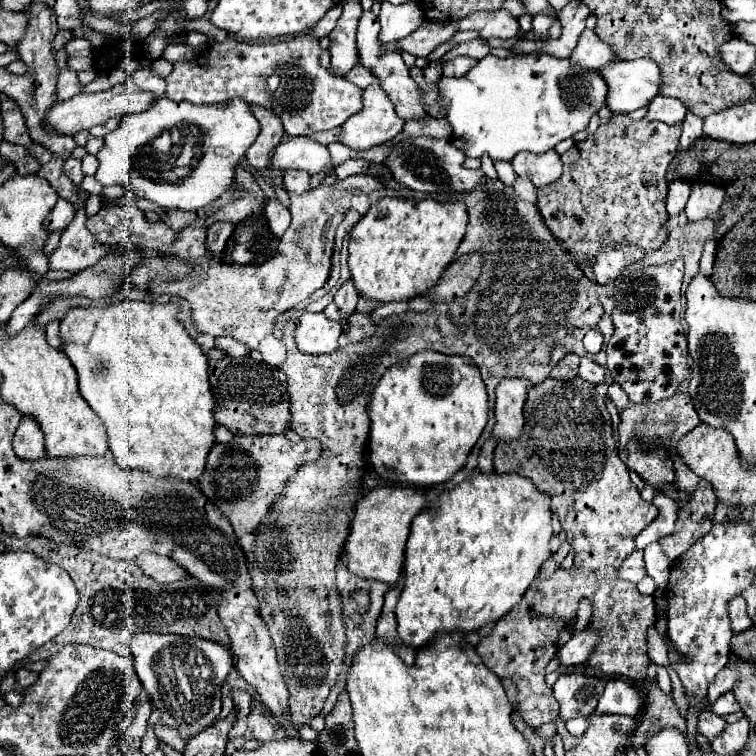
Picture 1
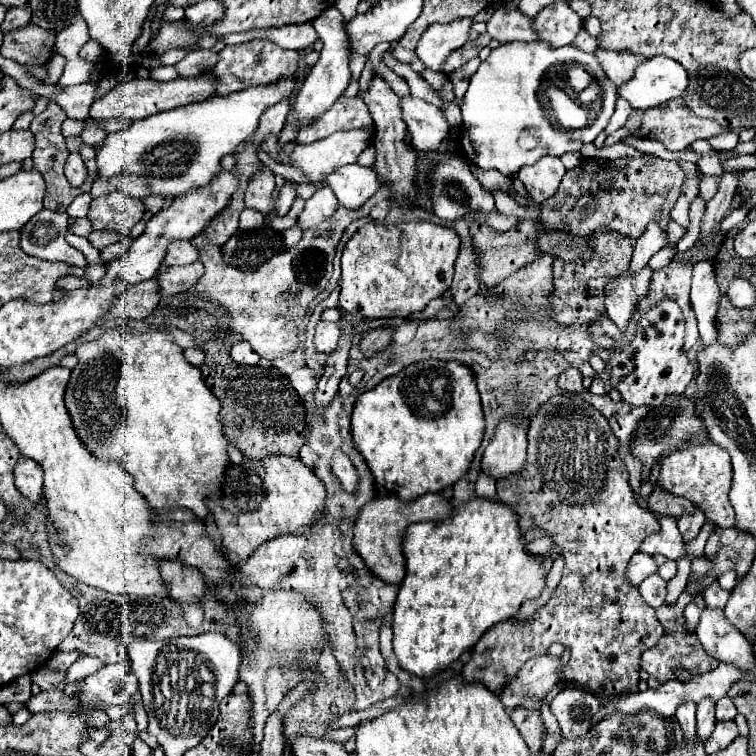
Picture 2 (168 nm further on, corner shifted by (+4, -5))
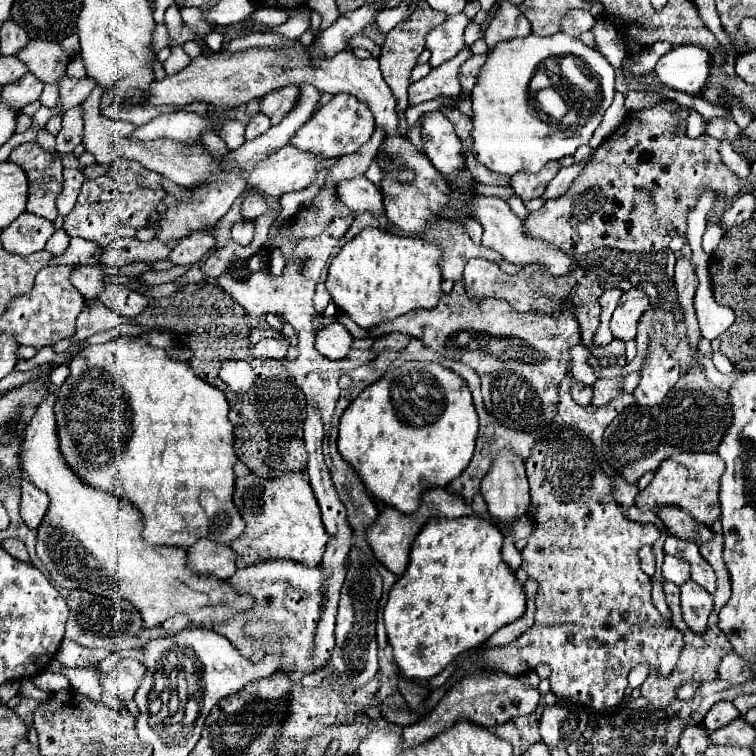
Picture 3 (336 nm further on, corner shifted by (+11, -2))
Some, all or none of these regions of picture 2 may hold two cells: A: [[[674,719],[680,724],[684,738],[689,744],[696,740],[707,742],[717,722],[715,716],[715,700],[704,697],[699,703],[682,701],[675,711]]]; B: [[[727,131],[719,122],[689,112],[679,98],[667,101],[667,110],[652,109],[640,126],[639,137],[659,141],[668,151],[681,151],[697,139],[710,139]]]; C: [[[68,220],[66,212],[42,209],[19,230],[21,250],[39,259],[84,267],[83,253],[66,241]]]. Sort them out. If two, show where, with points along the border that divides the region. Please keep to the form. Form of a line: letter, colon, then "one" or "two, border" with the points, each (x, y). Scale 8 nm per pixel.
A: two, border (697, 704), (695, 713), (695, 730), (697, 735)
B: one
C: one

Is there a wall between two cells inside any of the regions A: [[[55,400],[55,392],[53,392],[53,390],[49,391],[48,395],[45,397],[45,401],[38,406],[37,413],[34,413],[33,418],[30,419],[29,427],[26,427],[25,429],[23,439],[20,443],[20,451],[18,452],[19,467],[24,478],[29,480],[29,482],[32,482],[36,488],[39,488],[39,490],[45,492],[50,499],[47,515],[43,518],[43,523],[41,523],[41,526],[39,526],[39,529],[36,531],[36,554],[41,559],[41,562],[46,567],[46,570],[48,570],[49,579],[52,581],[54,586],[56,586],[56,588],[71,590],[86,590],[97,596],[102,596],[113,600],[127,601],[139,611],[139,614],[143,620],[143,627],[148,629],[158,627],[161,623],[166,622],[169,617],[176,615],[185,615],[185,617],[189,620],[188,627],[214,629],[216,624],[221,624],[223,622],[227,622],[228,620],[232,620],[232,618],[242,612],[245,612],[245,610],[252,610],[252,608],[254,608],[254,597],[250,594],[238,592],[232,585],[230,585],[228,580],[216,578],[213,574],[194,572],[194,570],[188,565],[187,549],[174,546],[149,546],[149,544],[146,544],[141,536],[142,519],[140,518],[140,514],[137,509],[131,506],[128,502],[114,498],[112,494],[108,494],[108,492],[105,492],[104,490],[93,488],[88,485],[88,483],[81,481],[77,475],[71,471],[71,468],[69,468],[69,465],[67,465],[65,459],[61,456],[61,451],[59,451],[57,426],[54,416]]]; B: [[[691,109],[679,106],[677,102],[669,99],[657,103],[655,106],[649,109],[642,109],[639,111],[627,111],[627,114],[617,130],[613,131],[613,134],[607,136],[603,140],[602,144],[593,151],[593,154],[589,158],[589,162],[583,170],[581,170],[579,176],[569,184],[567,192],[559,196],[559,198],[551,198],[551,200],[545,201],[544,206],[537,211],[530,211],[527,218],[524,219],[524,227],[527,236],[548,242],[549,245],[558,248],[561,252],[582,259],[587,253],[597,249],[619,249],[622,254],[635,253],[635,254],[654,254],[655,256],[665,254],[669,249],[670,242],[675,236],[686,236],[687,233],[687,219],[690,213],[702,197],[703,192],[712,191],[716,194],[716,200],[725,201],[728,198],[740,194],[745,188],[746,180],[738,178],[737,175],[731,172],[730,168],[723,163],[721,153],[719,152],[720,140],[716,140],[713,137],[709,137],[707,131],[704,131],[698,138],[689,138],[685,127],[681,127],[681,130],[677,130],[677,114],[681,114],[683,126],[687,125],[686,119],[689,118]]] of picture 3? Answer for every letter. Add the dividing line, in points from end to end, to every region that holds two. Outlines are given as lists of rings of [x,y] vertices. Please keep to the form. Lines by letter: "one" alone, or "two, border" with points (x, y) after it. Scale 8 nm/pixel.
A: one
B: one

